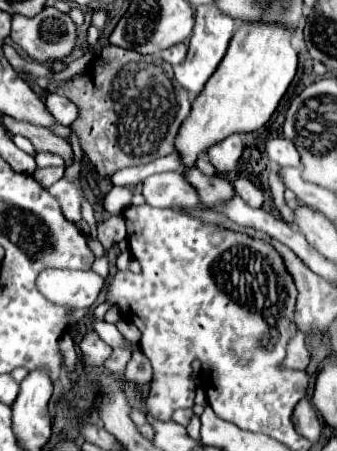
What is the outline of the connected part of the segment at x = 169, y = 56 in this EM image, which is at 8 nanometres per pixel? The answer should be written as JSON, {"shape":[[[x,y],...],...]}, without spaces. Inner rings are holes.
{"shape":[[[175,44],[175,46],[171,46],[171,48],[167,48],[167,50],[161,52],[161,58],[163,58],[165,62],[169,62],[171,66],[181,64],[181,60],[183,60],[185,56],[187,56],[187,46],[185,46],[185,44]]]}

